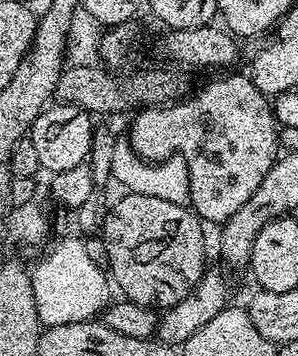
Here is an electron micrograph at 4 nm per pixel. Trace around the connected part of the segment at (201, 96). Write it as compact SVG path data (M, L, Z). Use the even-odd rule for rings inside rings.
M222 73L219 79L214 79L211 83L206 83L202 88L199 89L198 92L193 95L193 93L187 94L185 97L179 99L177 102L173 102L167 106L157 106L157 107L143 107L141 110L137 112L133 117L134 120L130 123L130 134L128 134L128 140L132 147L132 149L141 157L149 163L162 163L168 159L170 159L173 155L182 155L184 157L184 161L188 165L188 177L190 178L190 202L189 206L192 208L195 215L198 216L199 219L205 221L207 224L215 223L215 225L221 225L228 221L228 217L232 217L232 213L236 213L236 209L241 209L244 206L244 201L248 201L248 197L252 197L252 193L256 193L256 189L260 189L260 181L264 181L264 177L268 177L268 169L272 169L272 165L275 163L278 158L280 158L280 144L278 141L278 133L279 133L279 125L278 120L274 117L274 109L271 103L271 100L264 93L260 93L260 89L256 89L256 85L250 79L249 74L242 73L242 75L224 75L228 73Z

